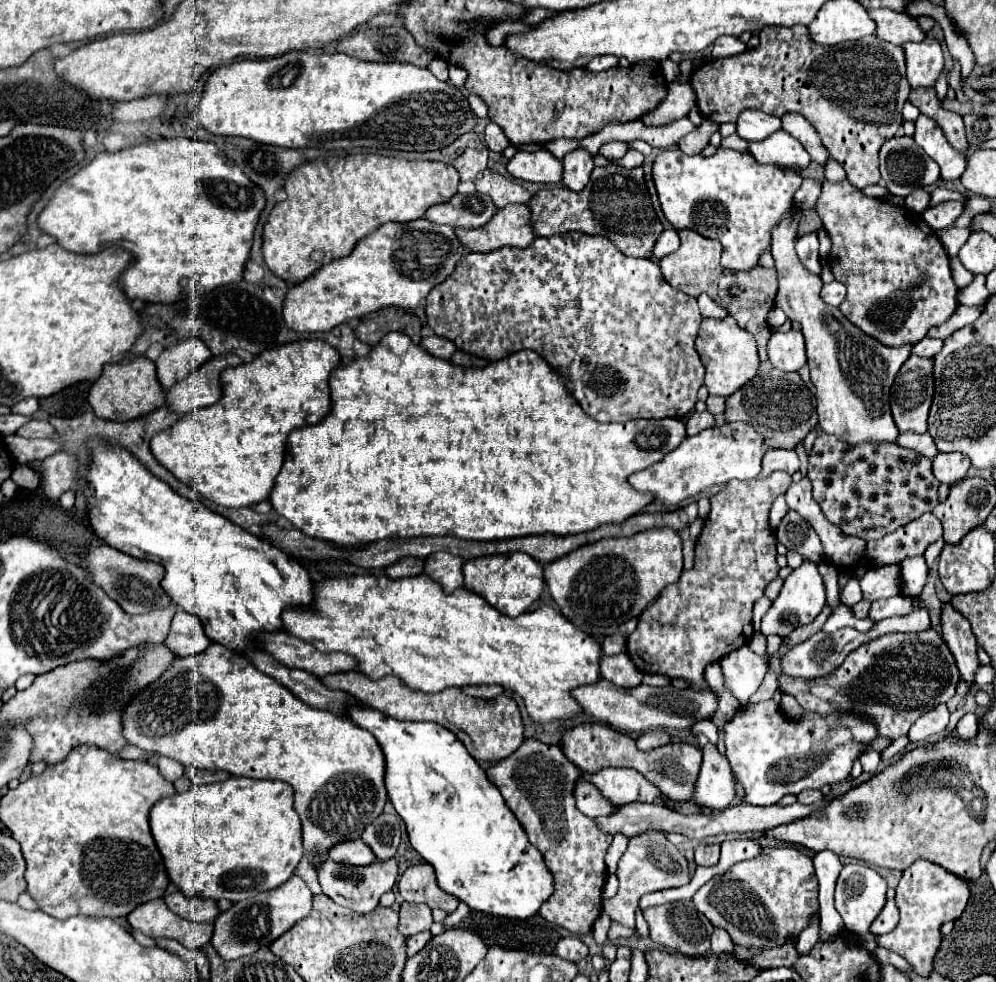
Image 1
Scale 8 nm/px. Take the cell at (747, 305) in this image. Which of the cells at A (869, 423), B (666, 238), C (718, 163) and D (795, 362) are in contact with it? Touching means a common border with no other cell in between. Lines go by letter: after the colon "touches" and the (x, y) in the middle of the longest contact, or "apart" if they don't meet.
A: touches (777, 290)
B: touches (676, 249)
C: touches (711, 238)
D: touches (766, 347)

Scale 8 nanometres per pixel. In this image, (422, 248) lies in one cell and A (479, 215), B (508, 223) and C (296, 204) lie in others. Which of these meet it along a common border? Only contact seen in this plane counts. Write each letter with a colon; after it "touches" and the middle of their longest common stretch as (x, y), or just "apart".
A: touches (440, 223)
B: touches (459, 240)
C: touches (355, 246)

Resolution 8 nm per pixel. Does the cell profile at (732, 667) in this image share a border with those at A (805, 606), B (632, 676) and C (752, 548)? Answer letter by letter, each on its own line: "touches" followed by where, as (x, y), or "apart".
A: touches (775, 635)
B: apart
C: touches (733, 650)

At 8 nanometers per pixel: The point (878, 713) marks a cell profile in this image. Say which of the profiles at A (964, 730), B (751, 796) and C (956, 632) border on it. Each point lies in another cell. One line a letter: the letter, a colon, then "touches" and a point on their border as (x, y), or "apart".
A: apart
B: touches (849, 713)
C: touches (953, 657)

